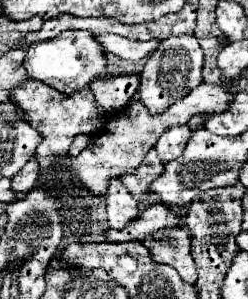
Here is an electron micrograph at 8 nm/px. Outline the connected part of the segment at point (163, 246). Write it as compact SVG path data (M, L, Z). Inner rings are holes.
M179 229L181 237L173 237L173 231L167 231L167 235L163 233L161 237L151 237L145 239L145 247L151 253L151 259L155 263L165 263L165 265L173 265L181 279L185 283L195 283L197 281L197 271L195 271L195 263L191 257L191 237Z

